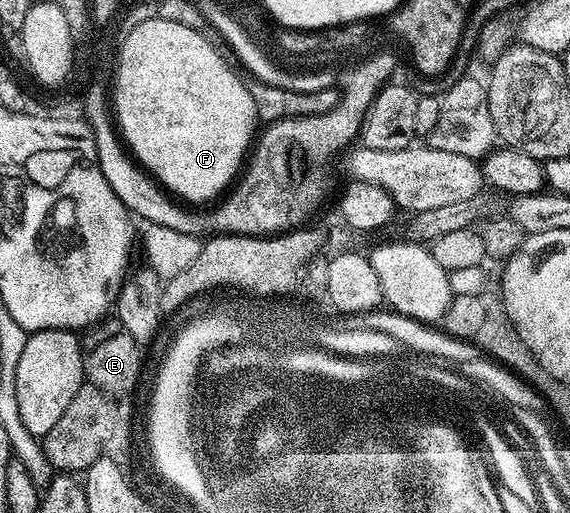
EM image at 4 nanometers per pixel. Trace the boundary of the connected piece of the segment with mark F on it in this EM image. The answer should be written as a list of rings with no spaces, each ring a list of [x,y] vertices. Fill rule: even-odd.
[[[151,16],[138,24],[120,45],[119,66],[114,75],[114,118],[119,133],[134,158],[136,153],[135,161],[140,161],[165,186],[165,191],[173,190],[168,192],[185,203],[208,204],[223,195],[233,185],[253,145],[258,130],[256,105],[246,92],[243,77],[236,73],[210,44],[206,44],[203,33],[171,19]]]

